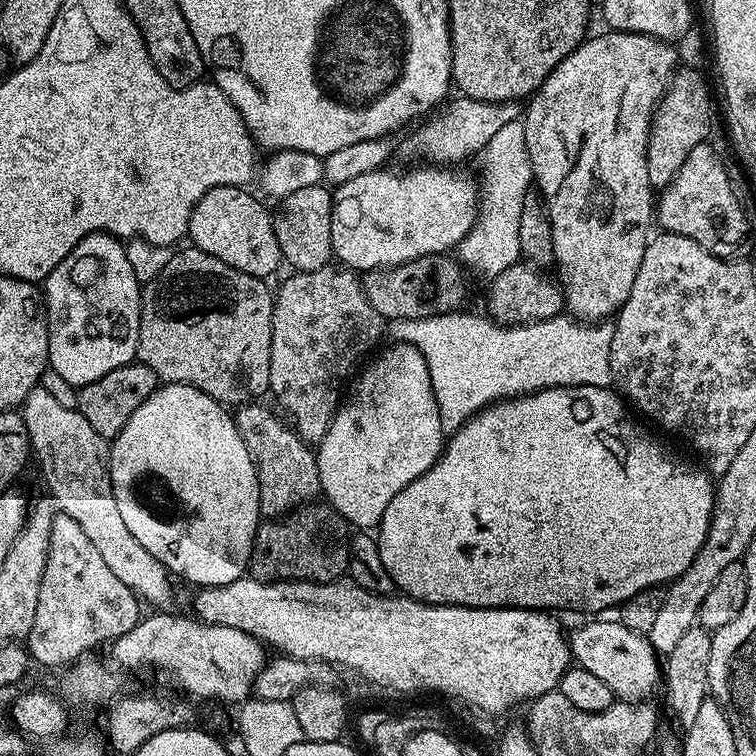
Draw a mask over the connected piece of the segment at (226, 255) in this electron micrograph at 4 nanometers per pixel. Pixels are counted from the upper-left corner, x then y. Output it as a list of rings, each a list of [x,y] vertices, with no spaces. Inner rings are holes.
[[[218,186],[202,194],[190,214],[187,239],[191,247],[226,262],[226,266],[234,266],[234,270],[242,270],[242,274],[268,278],[282,264],[278,238],[274,234],[273,213],[248,191],[244,186]]]

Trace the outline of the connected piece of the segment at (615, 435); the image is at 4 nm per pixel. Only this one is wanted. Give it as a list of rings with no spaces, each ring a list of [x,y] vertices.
[[[570,386],[569,388],[543,388],[541,392],[533,392],[526,396],[513,396],[511,400],[502,400],[495,404],[489,404],[488,407],[480,412],[474,413],[457,432],[451,433],[451,436],[444,445],[443,452],[440,453],[440,457],[434,462],[434,466],[430,466],[430,470],[426,470],[426,474],[414,478],[414,482],[410,482],[410,486],[406,486],[406,490],[402,490],[402,494],[394,494],[394,502],[390,502],[390,506],[386,506],[386,514],[382,514],[378,531],[374,537],[381,554],[382,565],[384,565],[386,574],[390,576],[395,587],[403,595],[410,596],[422,604],[457,604],[458,606],[466,606],[467,608],[534,608],[537,610],[573,608],[576,612],[600,614],[603,613],[600,612],[603,608],[613,607],[612,609],[615,609],[617,606],[626,603],[630,598],[634,598],[634,594],[647,592],[660,586],[656,584],[665,583],[664,585],[667,585],[669,582],[680,577],[688,569],[690,562],[694,562],[698,550],[702,550],[702,546],[706,542],[706,534],[712,521],[712,505],[716,502],[714,480],[703,467],[700,467],[701,469],[695,468],[694,465],[687,464],[684,460],[675,460],[672,457],[671,450],[662,441],[655,440],[642,425],[635,424],[628,417],[627,411],[629,412],[629,409],[626,407],[625,401],[611,387]]]

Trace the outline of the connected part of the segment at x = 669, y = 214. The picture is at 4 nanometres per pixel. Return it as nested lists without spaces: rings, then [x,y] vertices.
[[[708,142],[699,144],[690,152],[690,158],[686,158],[674,182],[667,184],[659,193],[654,208],[655,219],[663,231],[682,234],[698,242],[702,250],[719,256],[721,260],[739,257],[736,255],[740,247],[748,240],[748,220],[744,212],[745,205],[740,204],[730,186],[726,166]]]

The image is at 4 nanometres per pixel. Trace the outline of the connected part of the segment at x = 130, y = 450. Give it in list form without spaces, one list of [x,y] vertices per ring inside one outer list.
[[[164,384],[157,387],[156,392],[150,394],[150,398],[146,398],[146,402],[142,402],[142,406],[138,406],[138,410],[134,410],[134,414],[130,414],[130,422],[126,422],[126,426],[122,426],[122,430],[116,436],[116,439],[111,441],[108,453],[108,469],[110,470],[110,482],[114,490],[114,498],[118,502],[118,514],[122,514],[122,519],[126,522],[126,530],[130,530],[130,534],[134,534],[134,538],[138,538],[138,543],[141,546],[146,546],[146,550],[150,550],[150,554],[154,558],[158,558],[158,562],[162,562],[162,566],[168,569],[173,577],[179,578],[181,576],[182,579],[189,580],[190,583],[196,584],[195,586],[200,588],[221,588],[230,582],[241,579],[248,572],[248,560],[252,557],[252,544],[256,541],[256,530],[262,520],[260,515],[260,495],[258,494],[258,478],[254,470],[254,462],[250,458],[250,450],[246,450],[246,442],[242,442],[242,434],[238,434],[233,413],[225,405],[219,404],[217,400],[210,398],[210,394],[206,394],[189,384]]]

